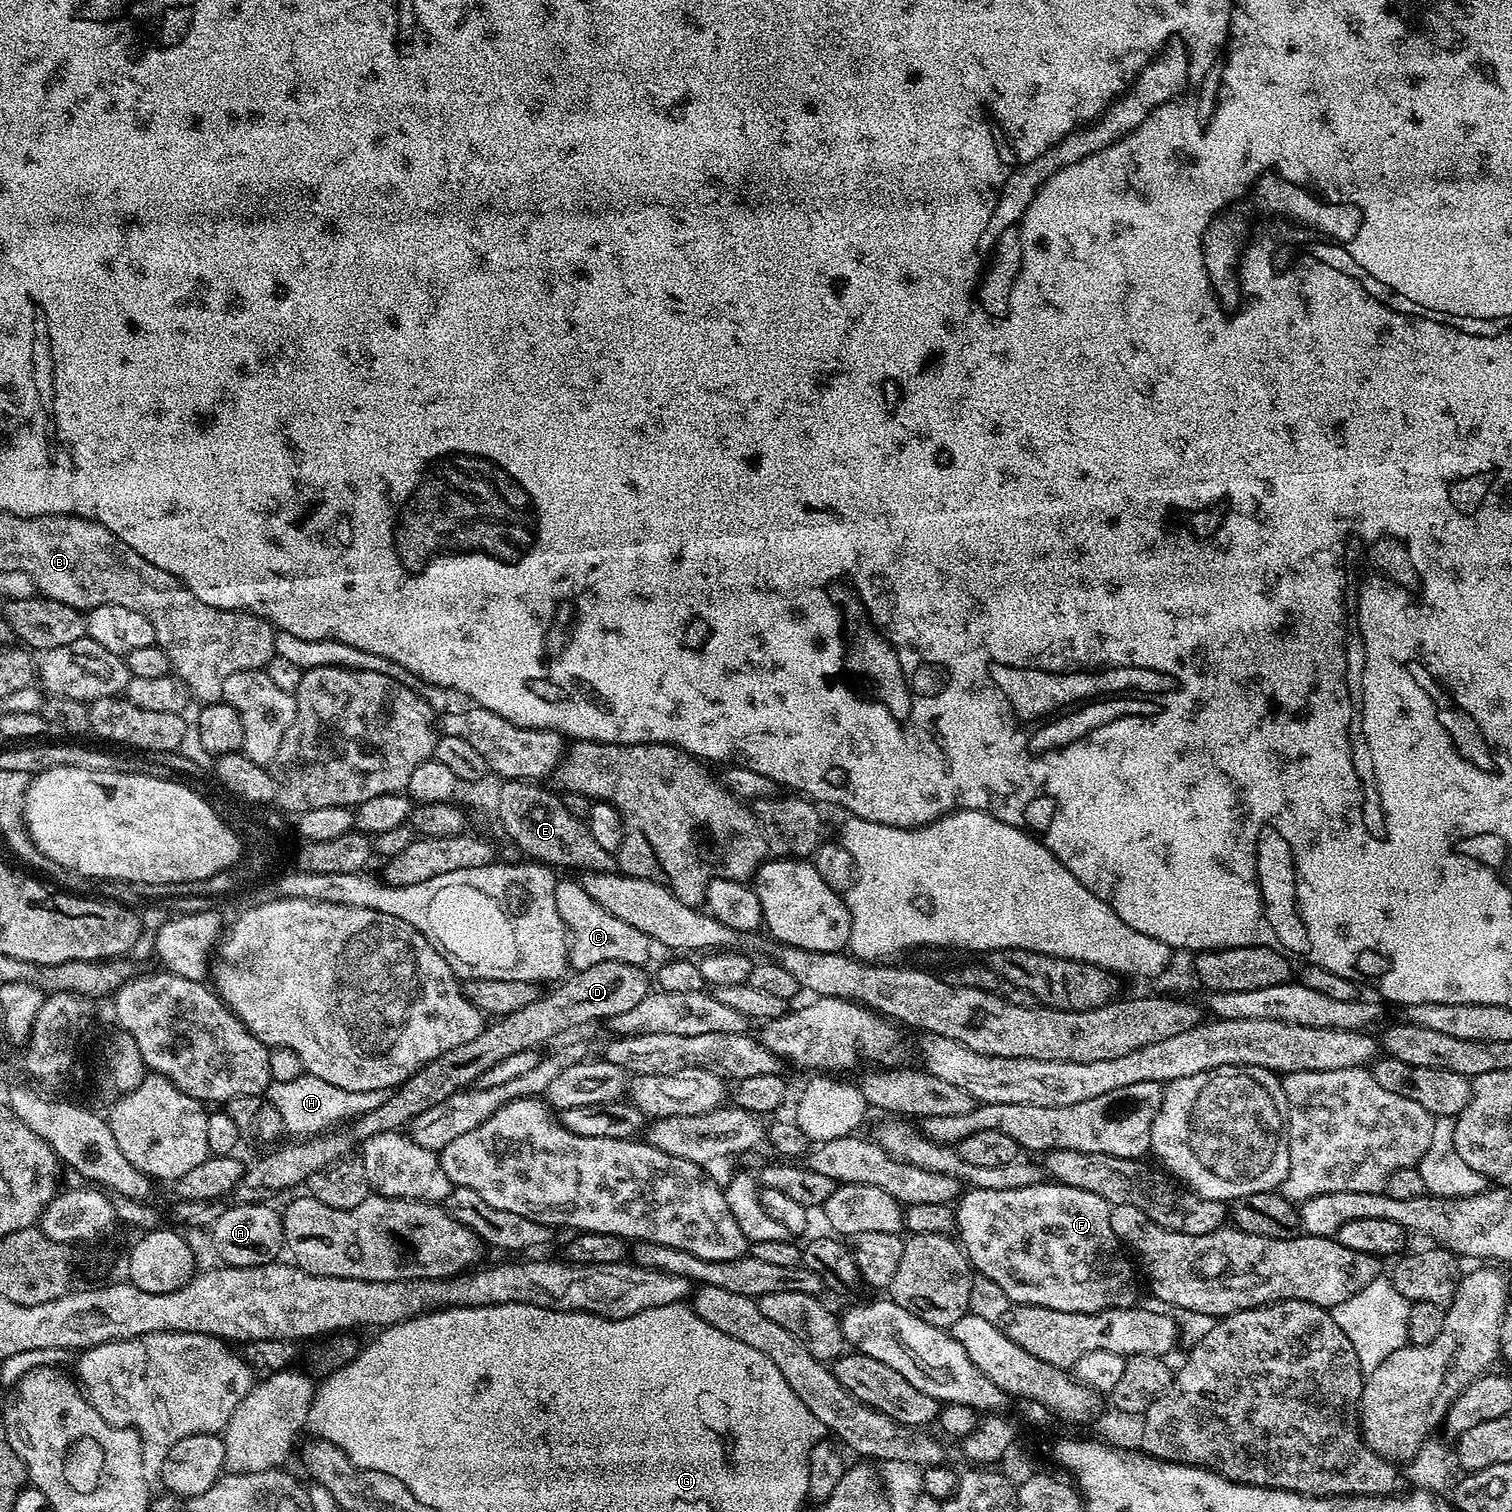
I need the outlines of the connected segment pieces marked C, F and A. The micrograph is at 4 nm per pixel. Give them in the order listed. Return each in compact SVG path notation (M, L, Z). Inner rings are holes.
M561 879L556 886L554 902L558 906L558 914L562 922L568 927L570 937L570 964L579 970L598 966L598 962L626 962L627 964L647 965L648 955L654 949L653 941L649 940L642 930L634 930L622 918L614 918L610 910L602 910L590 894L581 887L577 879Z
M1055 1182L1031 1184L1030 1186L1022 1186L1018 1190L986 1190L985 1188L969 1187L959 1197L954 1208L955 1229L958 1233L960 1232L960 1236L958 1235L959 1243L964 1249L965 1256L968 1257L969 1264L979 1275L998 1282L998 1286L1002 1286L1002 1290L1006 1290L1006 1298L1010 1298L1013 1304L1042 1306L1043 1308L1062 1310L1063 1312L1101 1312L1111 1308L1137 1307L1139 1300L1136 1299L1140 1296L1140 1284L1136 1281L1137 1269L1134 1267L1133 1261L1130 1259L1120 1237L1114 1234L1114 1229L1110 1226L1111 1213L1112 1205L1107 1204L1102 1198L1098 1198L1098 1194L1090 1194L1090 1190L1078 1190L1078 1186L1066 1186Z
M268 1202L233 1203L231 1207L221 1211L218 1222L210 1229L212 1244L224 1259L221 1261L229 1268L249 1268L279 1261L286 1248L281 1213L277 1209L275 1212Z

